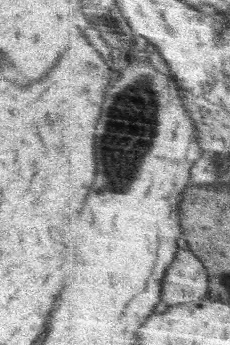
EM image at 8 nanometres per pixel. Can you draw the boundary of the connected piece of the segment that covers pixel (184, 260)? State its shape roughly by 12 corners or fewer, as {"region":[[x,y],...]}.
{"region":[[180,249],[164,281],[169,307],[210,298],[207,267]]}

